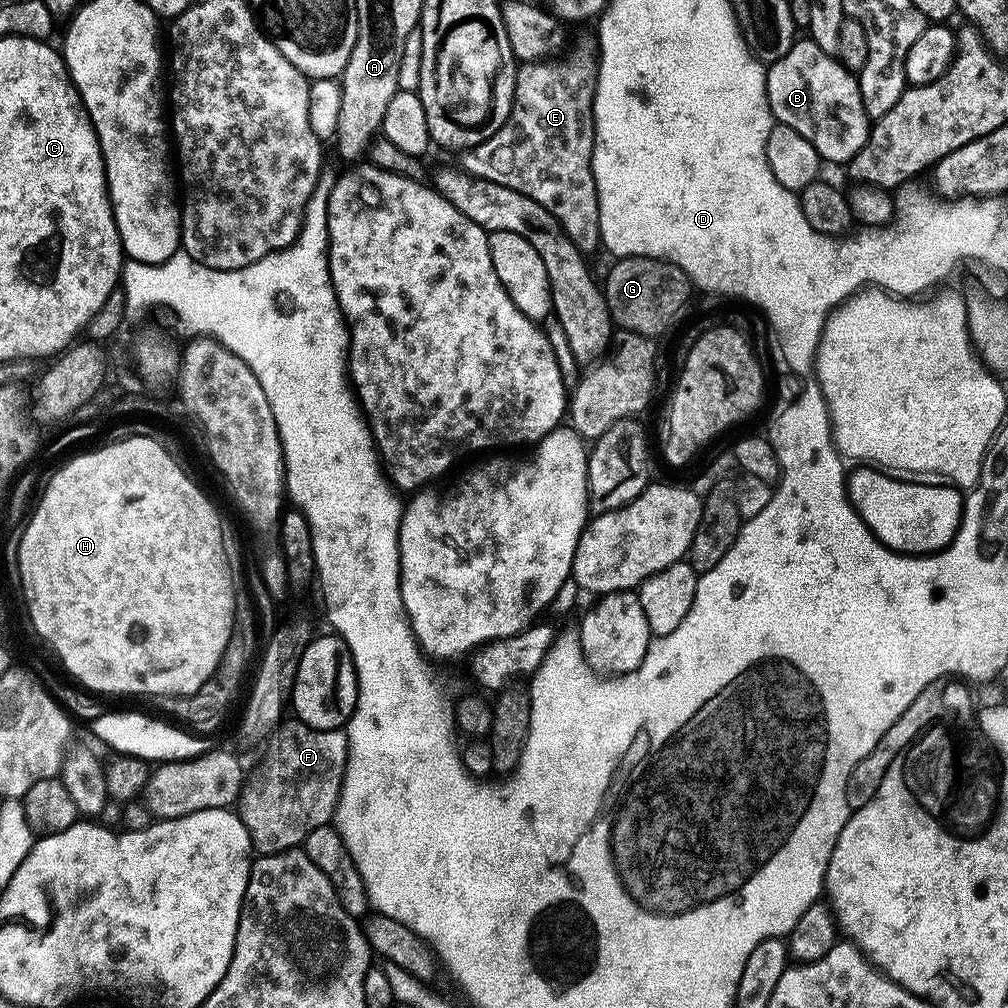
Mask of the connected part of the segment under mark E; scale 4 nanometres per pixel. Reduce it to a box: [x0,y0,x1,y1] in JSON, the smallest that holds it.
[462,36,601,254]

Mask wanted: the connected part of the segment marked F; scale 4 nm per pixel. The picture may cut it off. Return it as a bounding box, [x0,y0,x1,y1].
[238,719,348,854]

